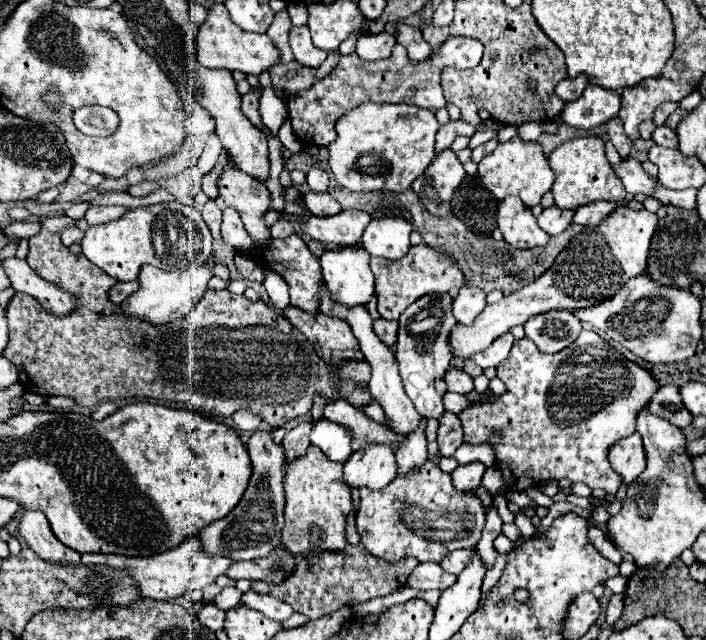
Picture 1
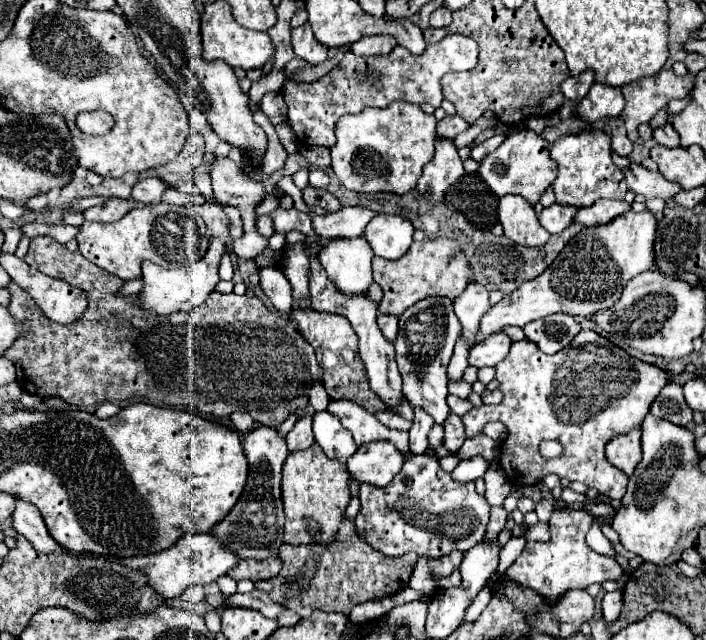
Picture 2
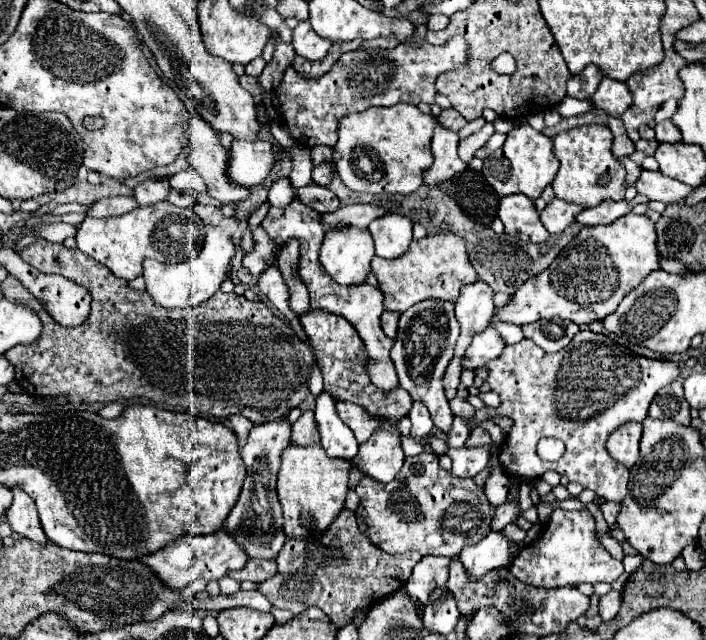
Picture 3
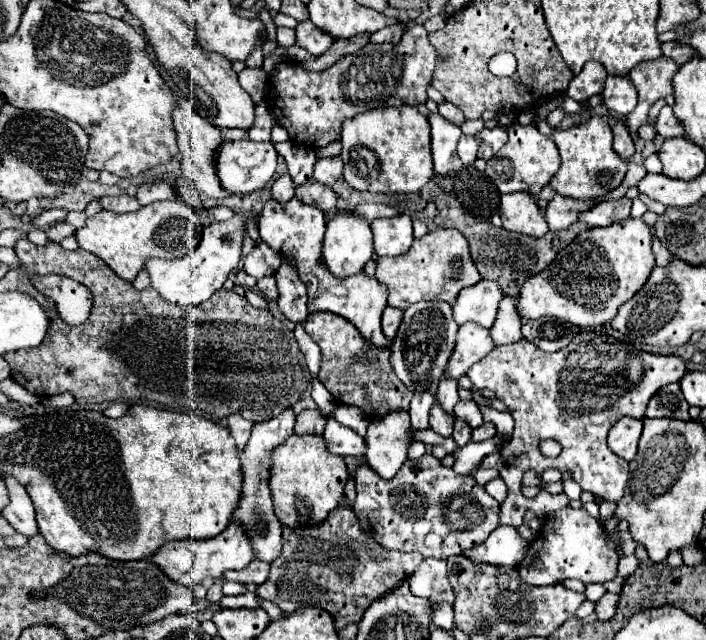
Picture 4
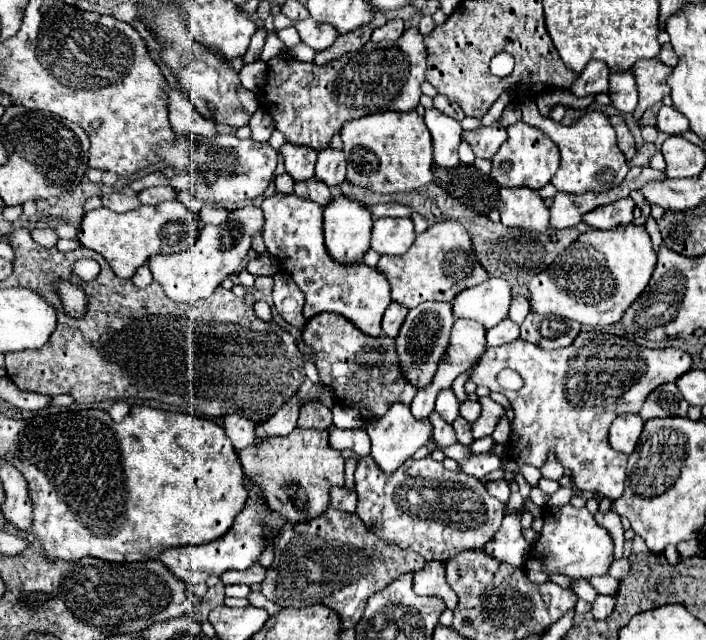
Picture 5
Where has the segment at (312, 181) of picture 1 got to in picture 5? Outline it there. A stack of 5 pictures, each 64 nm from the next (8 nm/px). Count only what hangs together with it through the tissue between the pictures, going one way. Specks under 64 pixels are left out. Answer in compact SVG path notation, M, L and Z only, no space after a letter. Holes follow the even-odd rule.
M320 150L318 152L318 162L316 162L316 180L324 182L330 188L336 188L340 182L346 180L346 160L342 150Z

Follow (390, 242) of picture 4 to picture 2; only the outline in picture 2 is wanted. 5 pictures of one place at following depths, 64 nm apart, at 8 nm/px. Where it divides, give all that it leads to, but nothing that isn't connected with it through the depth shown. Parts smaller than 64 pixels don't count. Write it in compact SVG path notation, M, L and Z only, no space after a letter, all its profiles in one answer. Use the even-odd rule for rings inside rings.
M380 214L366 226L364 236L372 248L372 252L386 260L396 260L406 254L412 244L414 228L406 218Z

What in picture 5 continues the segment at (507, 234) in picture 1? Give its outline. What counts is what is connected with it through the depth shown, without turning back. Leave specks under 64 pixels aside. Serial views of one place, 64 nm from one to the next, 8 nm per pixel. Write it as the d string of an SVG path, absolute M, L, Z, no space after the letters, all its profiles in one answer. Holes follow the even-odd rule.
M502 188L498 212L502 216L502 224L508 228L532 232L548 230L548 208L538 192L532 192L530 188Z

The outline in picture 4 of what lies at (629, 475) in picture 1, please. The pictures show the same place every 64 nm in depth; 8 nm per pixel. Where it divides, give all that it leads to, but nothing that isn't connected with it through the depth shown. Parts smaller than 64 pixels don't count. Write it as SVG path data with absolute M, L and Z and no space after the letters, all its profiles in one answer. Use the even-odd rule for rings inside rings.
M636 418L618 420L618 424L614 424L612 432L608 434L608 446L616 456L624 458L626 462L632 462L638 450L640 434L642 434L642 420Z

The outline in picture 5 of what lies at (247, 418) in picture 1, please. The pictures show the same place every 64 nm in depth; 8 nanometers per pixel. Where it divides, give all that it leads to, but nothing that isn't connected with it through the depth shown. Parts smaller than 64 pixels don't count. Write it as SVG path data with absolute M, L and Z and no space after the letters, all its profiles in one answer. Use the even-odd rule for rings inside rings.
M229 414L224 418L226 436L232 440L236 450L252 446L254 428L256 428L256 424L252 424L252 420L244 420L240 414Z

